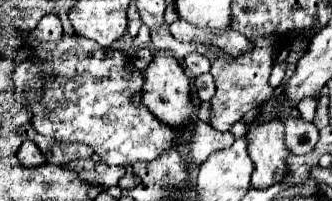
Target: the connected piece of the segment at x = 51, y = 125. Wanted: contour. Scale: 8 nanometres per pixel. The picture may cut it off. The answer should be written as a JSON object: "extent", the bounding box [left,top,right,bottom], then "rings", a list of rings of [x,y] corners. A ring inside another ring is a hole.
{"extent":[31,36,173,166],"rings":[[[63,36],[61,42],[43,42],[41,48],[35,48],[31,54],[37,54],[43,62],[53,66],[53,76],[47,76],[43,86],[43,98],[39,102],[31,102],[33,112],[33,128],[43,134],[51,136],[59,142],[81,142],[93,148],[93,152],[101,158],[101,162],[109,166],[131,166],[135,162],[151,162],[165,154],[173,144],[173,130],[157,120],[147,106],[135,106],[131,96],[141,92],[143,86],[143,72],[135,68],[131,60],[125,60],[121,52],[107,54],[103,48],[91,50],[91,42],[87,38]]]}

